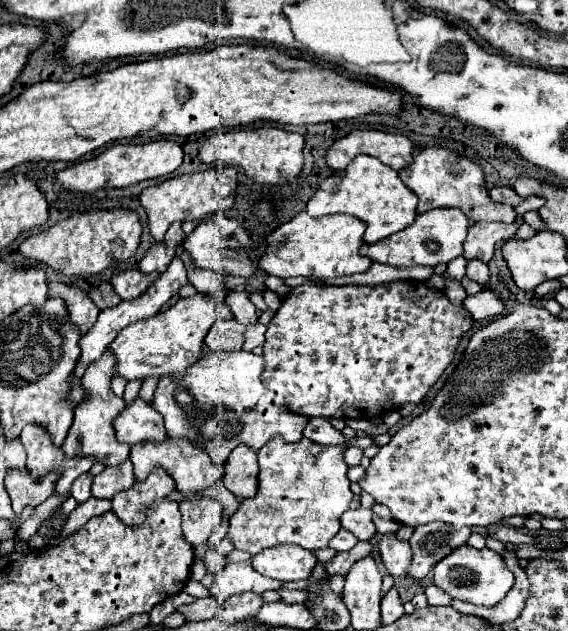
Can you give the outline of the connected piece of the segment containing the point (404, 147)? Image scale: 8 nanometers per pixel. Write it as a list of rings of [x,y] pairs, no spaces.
[[[352,130],[328,148],[326,164],[332,170],[344,170],[354,160],[354,156],[370,154],[386,166],[400,170],[412,162],[412,148],[414,144],[404,134],[380,130]]]

